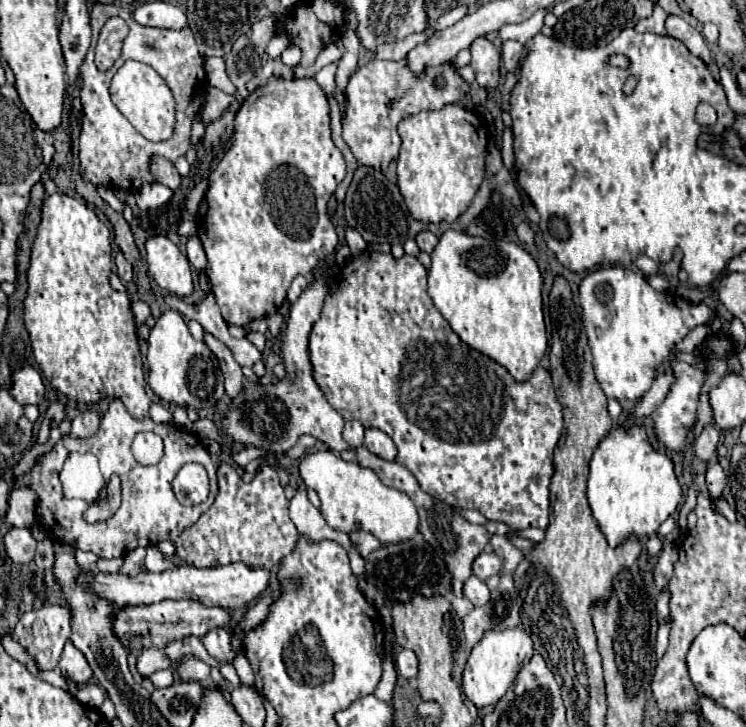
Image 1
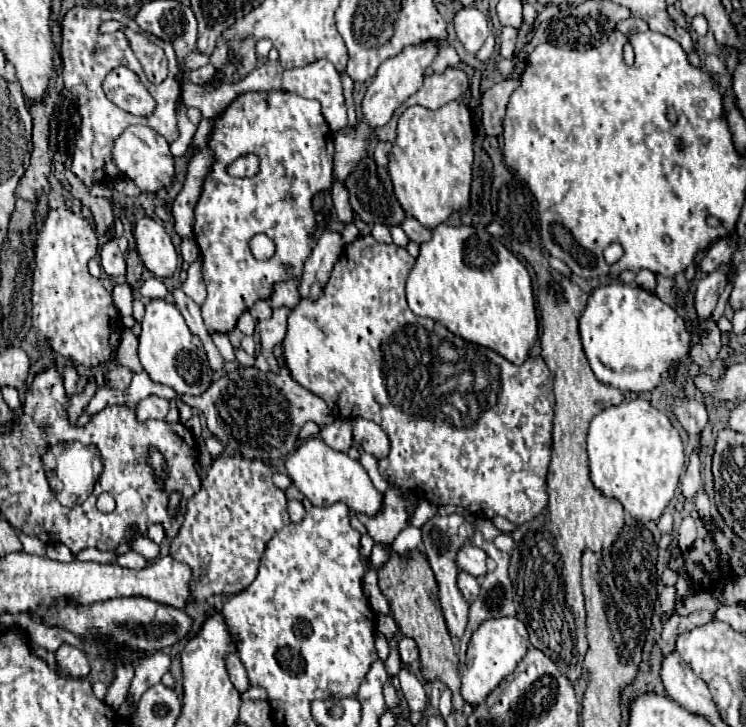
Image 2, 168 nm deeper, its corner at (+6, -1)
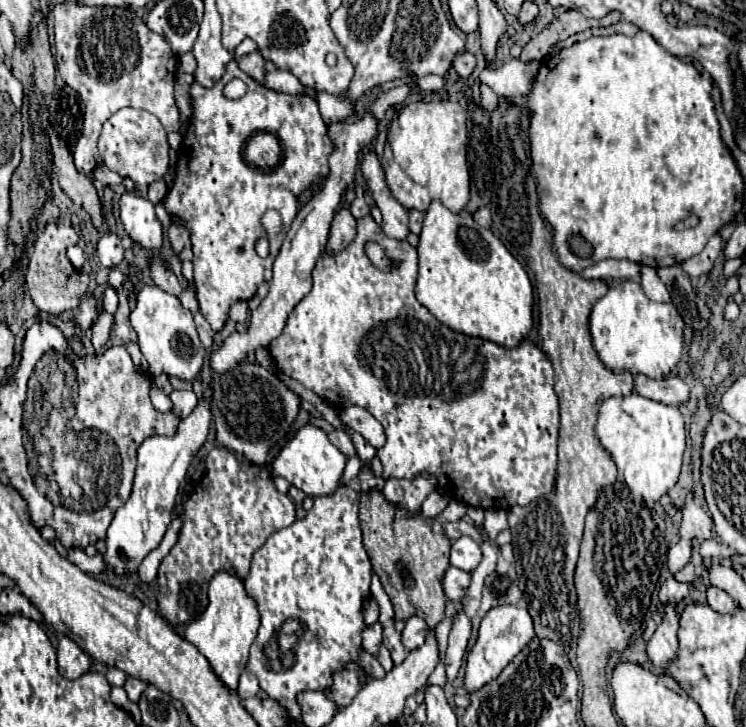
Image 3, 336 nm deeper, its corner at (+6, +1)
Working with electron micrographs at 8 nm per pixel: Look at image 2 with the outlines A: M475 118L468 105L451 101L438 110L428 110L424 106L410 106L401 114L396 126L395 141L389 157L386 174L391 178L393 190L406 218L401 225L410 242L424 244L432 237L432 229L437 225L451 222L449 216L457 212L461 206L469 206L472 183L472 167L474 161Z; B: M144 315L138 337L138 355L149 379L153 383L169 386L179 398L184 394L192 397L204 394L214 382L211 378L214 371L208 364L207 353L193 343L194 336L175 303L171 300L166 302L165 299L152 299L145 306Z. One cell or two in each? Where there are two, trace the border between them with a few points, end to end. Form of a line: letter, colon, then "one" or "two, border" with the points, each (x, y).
A: two, border (406, 217), (412, 216), (431, 229)
B: one

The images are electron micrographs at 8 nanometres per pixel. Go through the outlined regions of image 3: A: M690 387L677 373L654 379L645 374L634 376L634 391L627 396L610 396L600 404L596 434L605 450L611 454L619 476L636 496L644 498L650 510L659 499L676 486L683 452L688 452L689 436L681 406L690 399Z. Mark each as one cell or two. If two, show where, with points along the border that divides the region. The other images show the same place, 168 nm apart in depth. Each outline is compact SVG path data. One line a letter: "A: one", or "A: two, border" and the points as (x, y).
A: two, border (634, 391), (636, 390), (645, 397), (680, 407)

